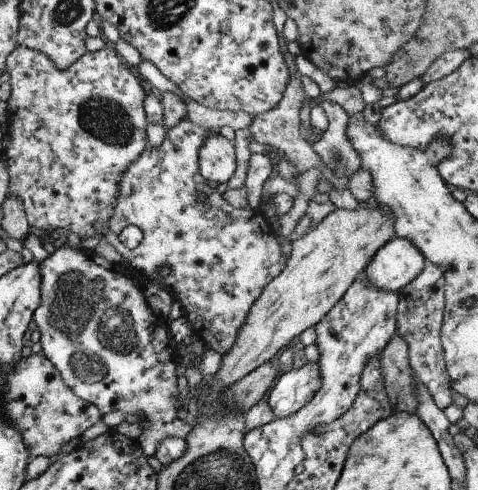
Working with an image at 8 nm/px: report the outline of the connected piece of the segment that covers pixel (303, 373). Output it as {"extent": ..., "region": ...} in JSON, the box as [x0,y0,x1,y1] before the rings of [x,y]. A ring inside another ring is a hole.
{"extent":[267,362,319,419],"region":[[[307,362],[277,378],[273,388],[269,389],[267,404],[275,419],[287,418],[301,410],[319,387],[319,366],[317,363]]]}

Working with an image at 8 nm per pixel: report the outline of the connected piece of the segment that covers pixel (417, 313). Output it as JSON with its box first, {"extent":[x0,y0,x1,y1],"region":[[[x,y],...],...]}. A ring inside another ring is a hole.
{"extent":[395,261,453,410],"region":[[[425,261],[423,270],[396,292],[398,304],[395,314],[395,334],[403,338],[407,345],[407,358],[410,369],[429,392],[437,408],[443,410],[452,404],[453,392],[448,374],[443,364],[443,351],[440,343],[440,328],[444,310],[444,280],[442,269]]]}

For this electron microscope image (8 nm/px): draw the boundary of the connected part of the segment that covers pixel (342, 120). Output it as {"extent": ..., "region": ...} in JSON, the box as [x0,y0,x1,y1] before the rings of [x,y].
{"extent":[311,100,361,180],"region":[[[319,100],[318,105],[323,109],[328,125],[311,148],[319,156],[321,164],[337,178],[346,177],[349,180],[361,168],[361,160],[345,136],[347,113],[329,100]]]}

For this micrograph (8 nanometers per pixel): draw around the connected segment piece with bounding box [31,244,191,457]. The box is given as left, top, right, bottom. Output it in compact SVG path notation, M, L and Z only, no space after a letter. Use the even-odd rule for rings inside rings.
M63 245L55 249L45 260L38 263L39 274L41 274L41 284L39 286L40 303L33 312L33 322L37 326L39 332L39 346L41 346L42 355L58 370L63 382L69 387L77 398L93 404L97 410L102 414L107 414L111 410L121 410L123 418L128 414L133 414L141 417L139 426L141 426L141 434L139 436L139 446L141 447L144 457L154 456L157 450L157 444L165 438L181 438L185 440L185 436L191 432L191 427L177 418L176 412L179 407L179 396L177 391L177 382L175 368L177 361L173 356L174 343L171 338L164 336L165 320L162 316L155 315L151 310L143 290L139 290L133 285L130 278L125 278L121 274L113 271L113 268L107 260L97 258L93 252L86 252L77 250L74 247Z

